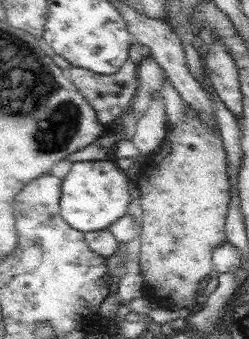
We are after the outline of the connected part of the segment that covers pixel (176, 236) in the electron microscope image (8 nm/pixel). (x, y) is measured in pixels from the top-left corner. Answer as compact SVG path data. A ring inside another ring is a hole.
M188 105L188 119L171 130L168 139L163 146L163 149L154 154L154 165L149 166L146 169L146 179L139 180L136 184L142 191L142 208L143 208L143 235L141 237L143 241L143 255L142 263L144 276L147 277L147 291L144 295L148 295L150 299L158 300L163 303L164 306L174 307L182 306L191 309L191 311L197 310L202 305L202 283L204 279L210 279L216 274L215 267L215 249L220 247L220 244L227 241L226 234L226 222L227 215L229 212L229 205L232 204L230 201L230 184L229 171L228 171L228 158L227 151L224 149L223 137L220 130L212 129L210 125L206 125L200 117L200 113Z

